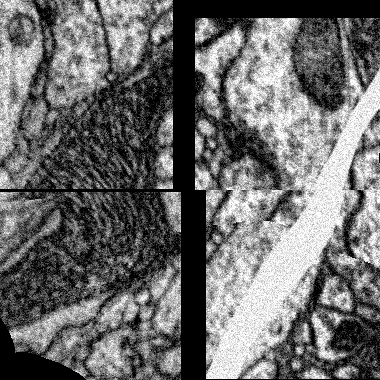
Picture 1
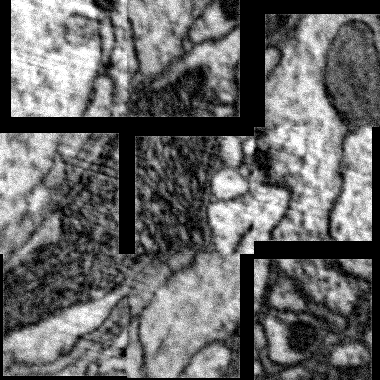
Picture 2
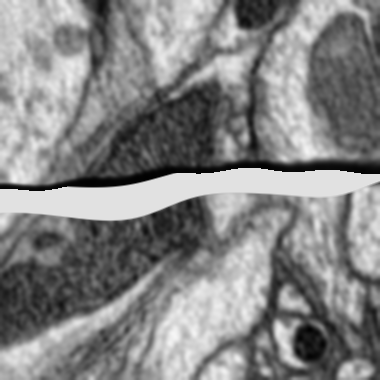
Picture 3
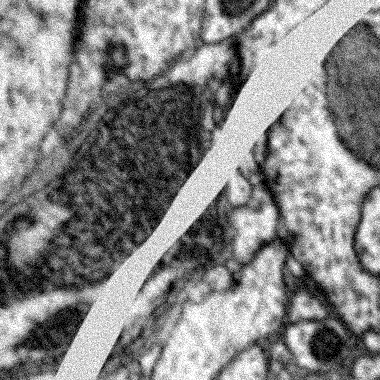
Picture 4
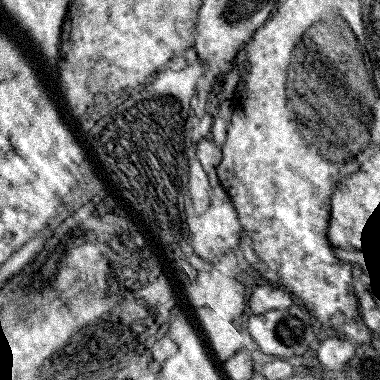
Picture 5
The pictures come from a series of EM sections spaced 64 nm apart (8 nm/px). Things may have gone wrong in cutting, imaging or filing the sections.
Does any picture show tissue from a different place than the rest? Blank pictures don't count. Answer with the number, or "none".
none

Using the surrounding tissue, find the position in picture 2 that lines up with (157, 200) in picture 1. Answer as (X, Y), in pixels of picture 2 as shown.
(195, 213)

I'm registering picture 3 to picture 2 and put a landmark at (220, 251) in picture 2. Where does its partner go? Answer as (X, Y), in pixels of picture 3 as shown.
(211, 235)

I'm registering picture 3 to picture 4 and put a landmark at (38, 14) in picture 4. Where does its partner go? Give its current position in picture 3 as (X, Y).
(65, 34)

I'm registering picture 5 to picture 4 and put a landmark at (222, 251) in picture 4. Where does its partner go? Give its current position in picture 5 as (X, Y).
(181, 244)

